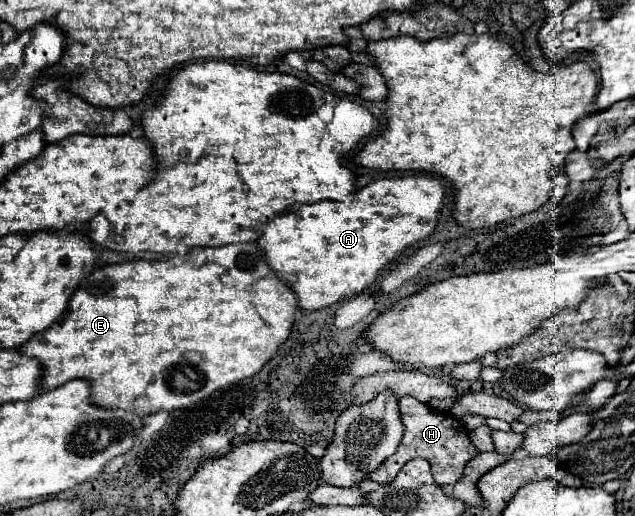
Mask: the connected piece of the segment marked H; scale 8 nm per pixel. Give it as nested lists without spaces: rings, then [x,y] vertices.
[[[404,396],[400,398],[400,414],[402,414],[402,422],[406,426],[404,430],[404,438],[396,450],[396,454],[392,454],[390,458],[386,458],[378,470],[374,470],[372,474],[368,474],[370,480],[380,482],[380,484],[392,484],[394,478],[398,476],[398,472],[402,470],[402,466],[412,460],[412,458],[426,458],[432,466],[432,474],[434,480],[440,486],[452,486],[462,478],[462,472],[466,468],[466,464],[480,452],[468,438],[468,432],[460,426],[460,422],[448,414],[438,414],[432,412],[430,406]]]

